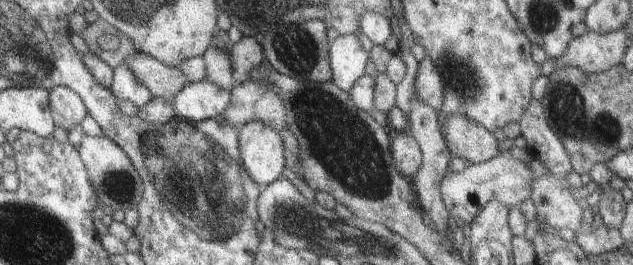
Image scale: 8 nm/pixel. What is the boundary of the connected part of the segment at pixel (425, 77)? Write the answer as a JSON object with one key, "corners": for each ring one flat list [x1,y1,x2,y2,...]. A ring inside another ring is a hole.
{"corners":[[427,56,419,62,414,78,414,96,439,111,444,99,441,75]]}

